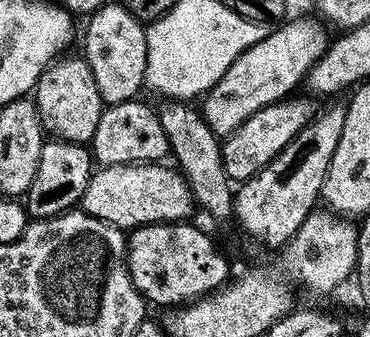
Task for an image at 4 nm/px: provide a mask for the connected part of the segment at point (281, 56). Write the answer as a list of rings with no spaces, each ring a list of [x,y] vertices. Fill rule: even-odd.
[[[318,18],[290,19],[268,30],[261,41],[245,49],[245,53],[241,53],[237,61],[225,69],[221,81],[202,96],[202,117],[217,136],[231,135],[262,107],[288,98],[294,92],[292,90],[306,80],[311,66],[325,53],[329,42],[328,28]]]

